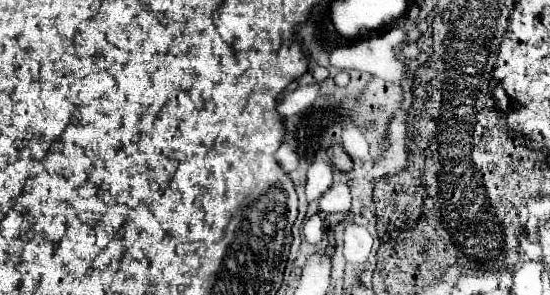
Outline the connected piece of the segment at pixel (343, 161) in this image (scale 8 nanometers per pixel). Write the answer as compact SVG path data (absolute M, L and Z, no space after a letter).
M335 145L335 147L329 147L327 149L327 155L329 155L329 159L331 159L331 163L339 169L339 171L343 171L343 173L349 173L351 169L353 169L353 161L351 161L351 157L343 151L343 147L341 145Z

